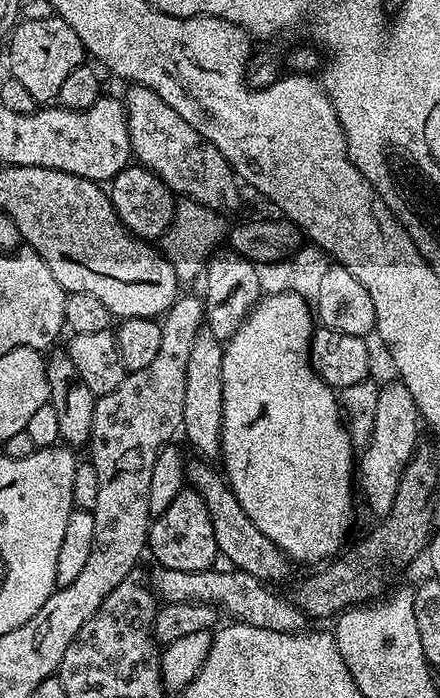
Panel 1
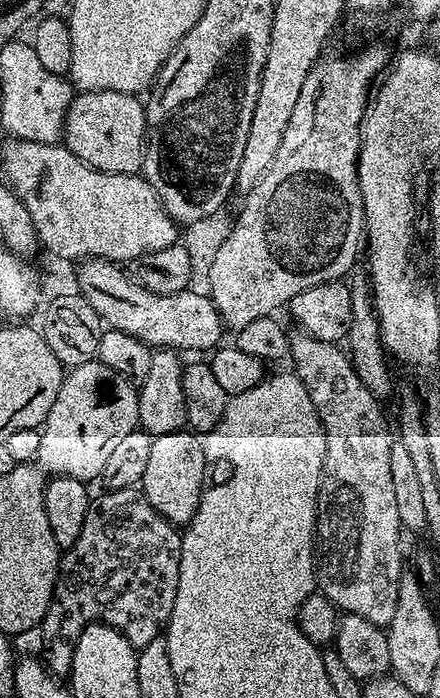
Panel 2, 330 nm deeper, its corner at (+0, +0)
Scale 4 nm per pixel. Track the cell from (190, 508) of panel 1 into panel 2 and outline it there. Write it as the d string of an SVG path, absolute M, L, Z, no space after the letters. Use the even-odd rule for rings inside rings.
M191 430L162 434L152 441L142 491L150 506L154 506L154 510L165 516L172 524L186 526L198 510L202 489L206 484L204 455L206 449L201 437Z

